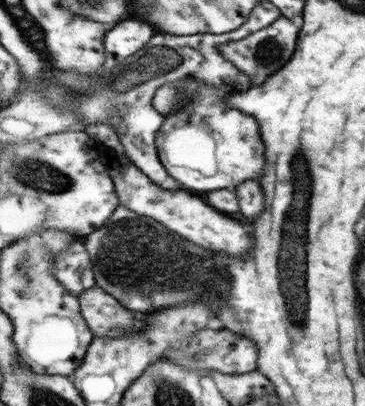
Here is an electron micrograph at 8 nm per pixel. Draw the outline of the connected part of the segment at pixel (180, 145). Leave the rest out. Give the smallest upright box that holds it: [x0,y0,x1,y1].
[155,76,267,194]

